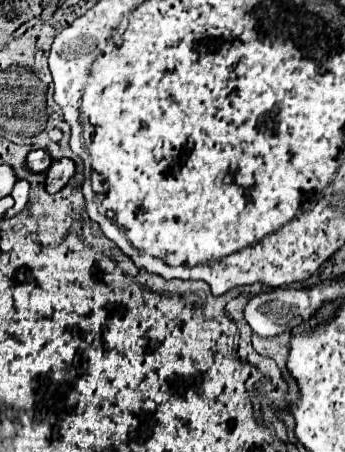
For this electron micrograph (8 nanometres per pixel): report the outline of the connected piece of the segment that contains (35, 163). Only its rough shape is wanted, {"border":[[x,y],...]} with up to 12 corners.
{"border":[[30,150],[24,164],[30,172],[48,170],[52,158],[44,150]]}

